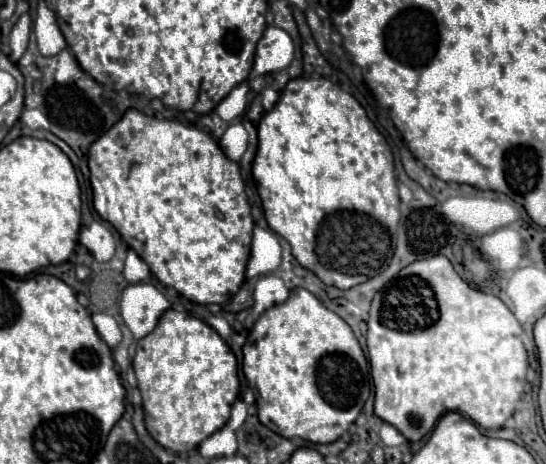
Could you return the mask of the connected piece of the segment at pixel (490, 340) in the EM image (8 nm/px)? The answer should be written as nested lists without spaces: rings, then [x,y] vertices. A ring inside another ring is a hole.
[[[430,257],[430,259],[420,259],[414,261],[412,265],[404,267],[392,281],[388,281],[372,299],[370,307],[370,319],[368,319],[368,333],[366,333],[366,343],[368,343],[368,359],[370,359],[370,371],[372,371],[372,381],[374,381],[374,413],[382,421],[394,425],[408,441],[420,441],[424,435],[428,435],[438,419],[448,413],[448,411],[458,411],[468,415],[476,425],[484,429],[500,429],[508,417],[512,417],[516,403],[520,401],[526,385],[526,369],[528,369],[528,353],[522,343],[522,327],[512,315],[512,311],[494,295],[482,293],[474,287],[470,287],[452,267],[452,263],[444,257]]]

